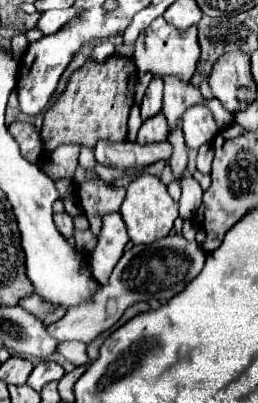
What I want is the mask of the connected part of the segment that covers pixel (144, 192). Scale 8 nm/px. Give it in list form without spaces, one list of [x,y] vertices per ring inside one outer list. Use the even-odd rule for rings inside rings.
[[[143,173],[129,183],[127,197],[125,197],[119,213],[127,225],[131,241],[135,245],[137,243],[153,243],[155,239],[167,237],[169,231],[173,229],[173,221],[177,219],[177,203],[171,199],[165,183],[159,177]]]

